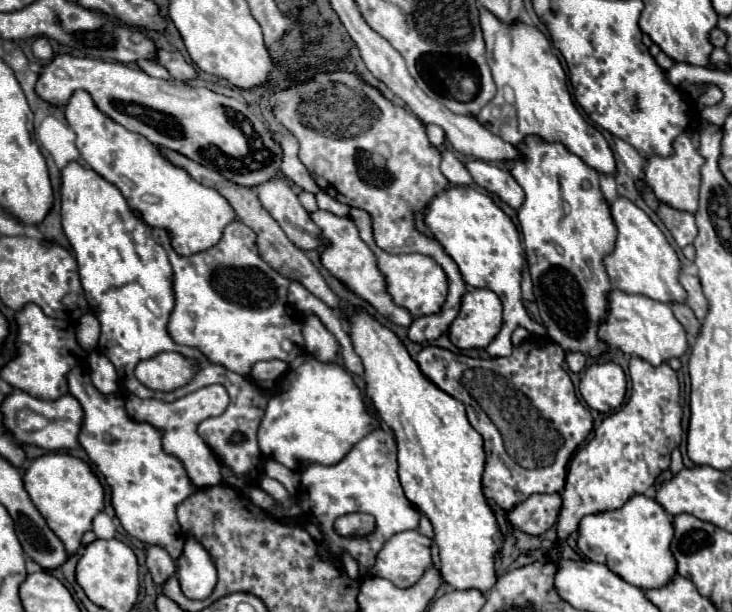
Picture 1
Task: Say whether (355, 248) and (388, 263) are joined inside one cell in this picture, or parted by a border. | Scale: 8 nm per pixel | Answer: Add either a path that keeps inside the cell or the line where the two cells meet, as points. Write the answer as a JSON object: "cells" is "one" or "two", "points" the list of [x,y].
{"cells":"two","points":[[349,218],[355,223],[361,240],[373,251],[376,265],[384,276],[386,291],[391,295],[392,301],[397,306],[407,309],[414,319]]}

